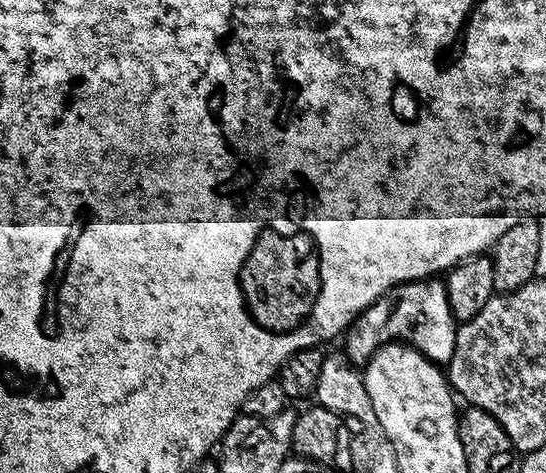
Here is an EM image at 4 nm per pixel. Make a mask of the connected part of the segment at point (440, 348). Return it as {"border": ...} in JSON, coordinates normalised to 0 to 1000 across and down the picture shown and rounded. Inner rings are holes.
{"border":[[[813,592],[740,594],[736,603],[711,611],[658,664],[630,706],[628,744],[643,770],[667,776],[676,770],[689,738],[714,725],[740,725],[767,740],[795,772],[815,776],[826,751],[833,751],[839,693],[841,683],[826,666],[826,641],[819,641]]]}

